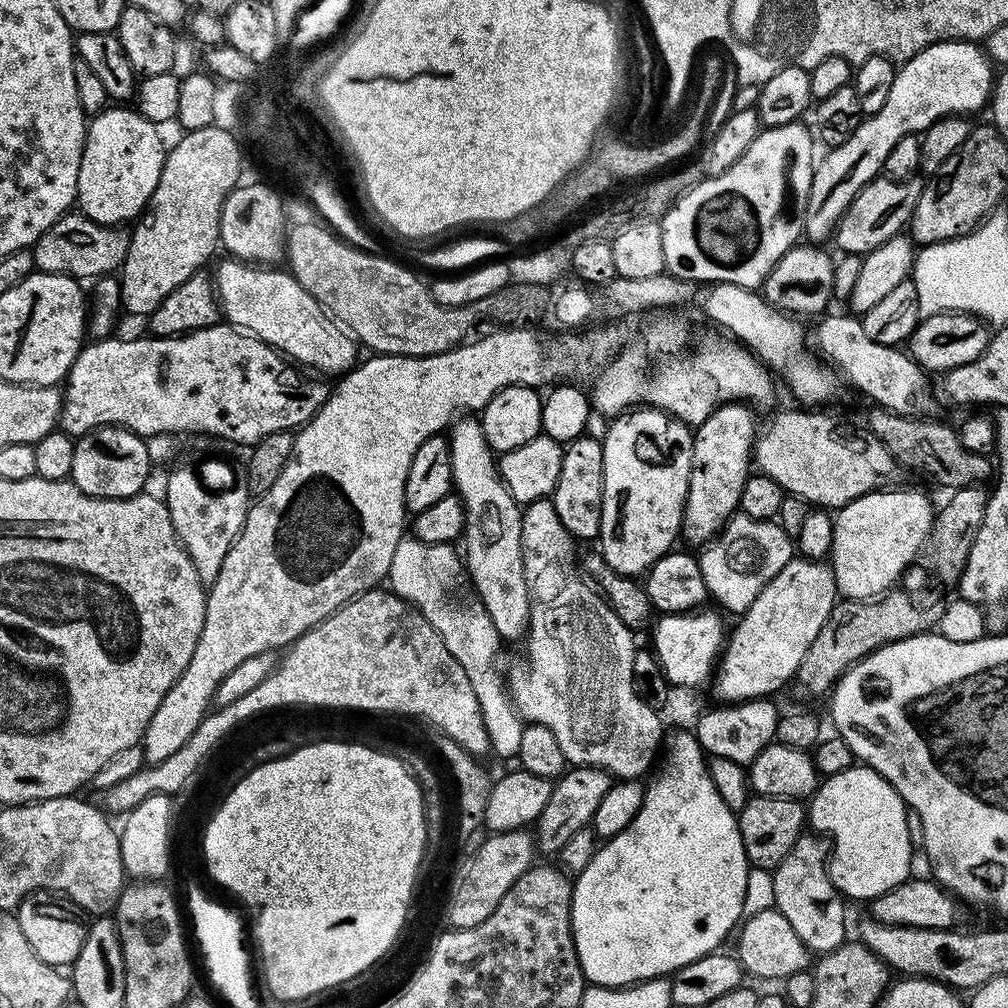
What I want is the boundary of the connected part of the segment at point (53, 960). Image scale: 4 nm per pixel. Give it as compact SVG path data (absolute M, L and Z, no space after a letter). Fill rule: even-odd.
M31 892L14 909L14 915L18 926L22 926L22 934L26 934L26 942L30 942L30 950L34 950L42 962L64 970L82 954L82 942L86 942L90 920L84 909L68 897L59 892Z

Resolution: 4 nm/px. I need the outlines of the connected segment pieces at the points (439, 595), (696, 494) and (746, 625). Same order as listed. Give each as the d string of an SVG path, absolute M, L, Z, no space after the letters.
M405 536L394 550L387 581L391 591L413 604L429 624L442 636L442 640L456 661L466 671L481 706L483 722L488 732L493 755L515 757L520 748L524 722L511 702L505 677L500 676L496 662L502 641L489 612L476 598L470 604L450 600L448 592L462 572L462 560L452 544L421 544L413 536Z
M744 402L723 404L716 408L706 422L695 425L692 433L692 469L690 470L690 486L684 507L683 539L692 544L704 546L709 543L724 527L725 523L737 515L742 498L742 486L746 486L746 478L753 465L754 445L758 435L758 423L752 417L753 409Z
M803 558L786 562L737 619L736 629L731 629L727 637L714 672L717 701L758 700L776 694L772 692L795 677L806 650L818 638L818 630L826 626L836 603L838 593L831 563Z

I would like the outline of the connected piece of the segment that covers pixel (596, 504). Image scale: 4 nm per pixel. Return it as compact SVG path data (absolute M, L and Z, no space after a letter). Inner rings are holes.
M585 434L572 441L564 449L562 474L558 474L558 486L551 494L554 510L562 518L562 526L577 541L595 541L602 526L602 486L604 485L603 443L592 434Z

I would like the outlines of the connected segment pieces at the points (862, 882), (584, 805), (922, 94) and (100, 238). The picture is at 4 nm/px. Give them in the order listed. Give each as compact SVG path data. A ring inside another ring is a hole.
M853 766L842 774L823 777L819 788L810 797L806 816L811 827L812 824L816 827L813 829L817 833L827 834L830 837L828 873L840 895L849 901L874 901L909 879L911 872L908 871L912 868L912 832L908 829L910 812L904 799L893 790L892 783L882 778L874 769L867 766Z
M572 766L553 783L550 801L534 825L537 851L541 854L557 855L571 835L587 827L598 810L602 798L606 796L614 783L612 773L603 768L585 768Z
M939 40L937 44L931 44L929 48L924 48L914 58L903 61L897 67L894 86L890 86L890 94L886 98L886 103L878 114L864 116L860 121L858 130L846 138L846 142L829 147L824 157L819 157L812 173L812 185L808 195L808 205L804 207L804 227L803 235L812 242L824 242L833 235L844 211L854 202L854 198L859 194L864 185L875 180L877 176L884 172L884 163L894 150L894 146L903 136L913 134L923 134L932 124L948 116L967 117L968 112L976 112L980 107L987 105L991 101L994 85L994 65L988 58L988 53L979 43L967 40Z
M69 210L36 239L31 247L32 257L41 272L58 272L73 278L111 276L123 266L128 253L129 233L124 231L120 226L94 222L79 210Z

